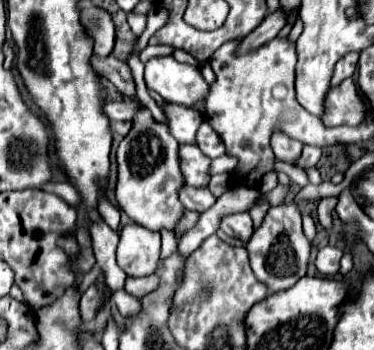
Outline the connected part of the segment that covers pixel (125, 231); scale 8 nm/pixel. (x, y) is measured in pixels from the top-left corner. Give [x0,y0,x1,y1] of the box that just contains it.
[117,223,161,275]

